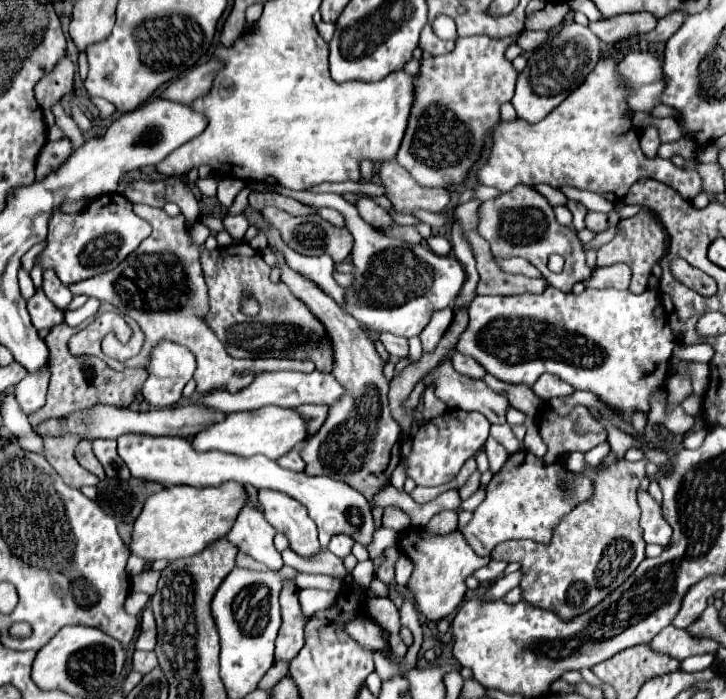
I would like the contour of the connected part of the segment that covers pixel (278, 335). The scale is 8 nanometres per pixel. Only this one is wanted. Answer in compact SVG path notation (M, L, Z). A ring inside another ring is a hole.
M238 243L214 251L202 249L200 265L204 269L210 303L210 313L208 317L204 317L206 325L216 333L216 337L224 343L226 351L232 357L308 359L316 365L318 371L330 373L332 347L328 345L324 327L316 321L316 317L312 317L312 313L308 313L308 307L288 291L284 283L274 285L270 281L270 265L266 265L266 261L256 249L252 249L248 243ZM244 289L250 289L260 303L260 313L256 317L240 313L240 299ZM238 331L256 331L256 333L238 333Z

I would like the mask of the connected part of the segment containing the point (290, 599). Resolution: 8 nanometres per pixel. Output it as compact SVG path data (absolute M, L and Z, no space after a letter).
M294 580L284 585L279 597L282 607L282 625L276 637L276 661L292 661L304 645L304 625L298 603L298 587Z

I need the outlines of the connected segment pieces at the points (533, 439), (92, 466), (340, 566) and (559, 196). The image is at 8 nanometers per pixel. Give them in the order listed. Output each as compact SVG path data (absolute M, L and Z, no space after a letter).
M526 419L524 421L524 427L526 427L526 437L524 437L524 449L534 453L536 457L542 457L546 453L546 445L542 443L540 435L538 435L538 429L536 429L536 423L532 419Z
M80 441L78 449L76 449L76 459L78 459L78 463L80 463L84 469L88 469L90 473L94 473L98 479L104 479L104 469L102 469L102 465L96 461L96 457L94 457L94 453L92 453L92 443L90 443L90 441Z
M288 548L281 553L281 556L285 565L299 572L325 574L336 578L344 578L347 574L342 559L328 549L310 558L304 558Z
M534 185L534 189L536 189L538 193L542 193L552 207L556 207L556 205L566 205L566 203L568 203L568 199L564 197L564 193L562 193L560 189L552 189L552 187L548 187L548 185Z

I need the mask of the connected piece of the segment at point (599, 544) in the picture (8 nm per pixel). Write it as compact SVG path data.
M626 459L612 461L610 467L594 477L594 499L578 505L554 527L548 545L528 541L504 541L492 551L492 559L520 563L524 599L540 609L552 609L560 617L576 617L600 603L612 589L644 559L644 539L640 533L636 491L646 477L646 459L630 463Z

